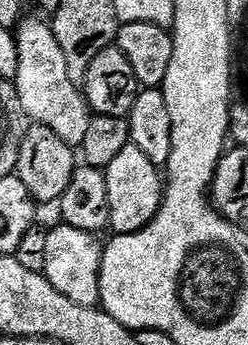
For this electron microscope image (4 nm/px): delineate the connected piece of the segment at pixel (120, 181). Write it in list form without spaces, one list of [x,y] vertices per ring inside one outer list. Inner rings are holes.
[[[129,145],[118,152],[115,160],[103,167],[106,176],[106,193],[110,196],[110,220],[108,225],[113,235],[133,234],[156,219],[164,202],[165,179],[161,167],[154,164],[137,146]]]

